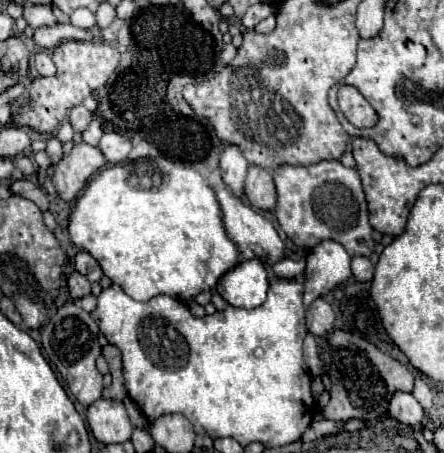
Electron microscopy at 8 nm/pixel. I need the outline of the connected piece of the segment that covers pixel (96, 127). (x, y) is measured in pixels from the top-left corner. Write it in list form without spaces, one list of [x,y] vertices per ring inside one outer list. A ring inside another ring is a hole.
[[[94,118],[94,120],[90,122],[90,126],[88,126],[88,130],[82,134],[82,138],[84,138],[84,142],[88,142],[88,144],[96,146],[96,144],[100,142],[102,134],[104,134],[104,128],[102,128],[102,120],[100,120],[100,118]]]

